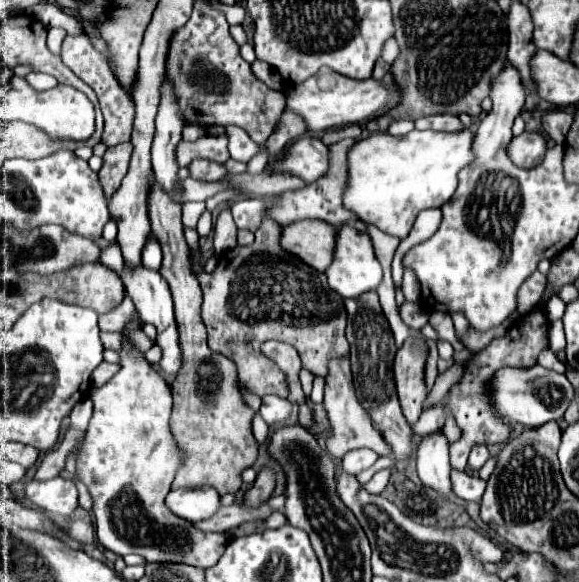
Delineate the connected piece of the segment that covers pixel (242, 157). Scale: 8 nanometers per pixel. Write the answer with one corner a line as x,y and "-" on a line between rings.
226,127
226,135
230,139
230,155
236,161
248,161
260,149
240,127

